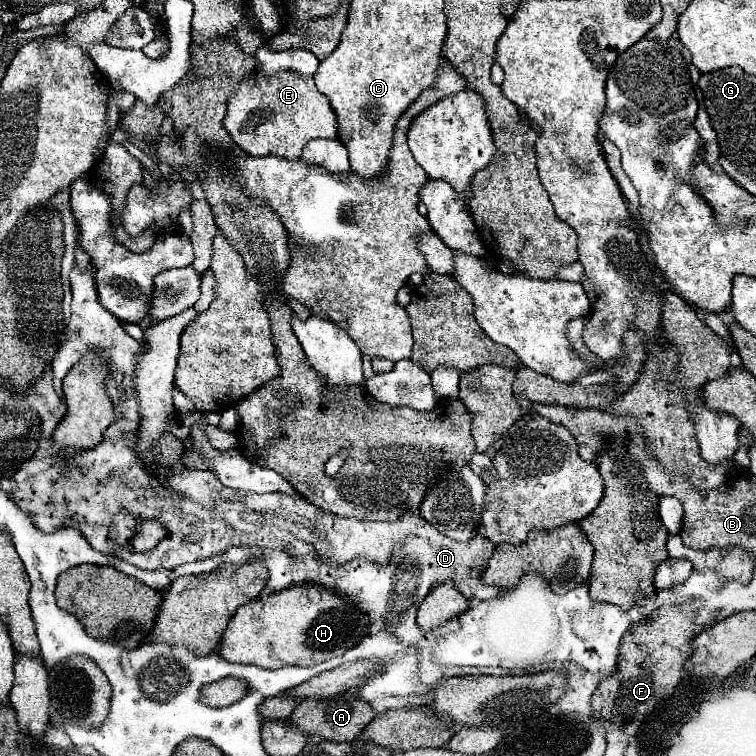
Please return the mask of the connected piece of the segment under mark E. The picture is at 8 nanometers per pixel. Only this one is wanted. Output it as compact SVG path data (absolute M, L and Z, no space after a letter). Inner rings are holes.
M255 70L251 76L241 80L237 90L231 94L223 126L235 144L249 156L299 160L301 150L309 140L337 138L338 122L327 96L317 92L313 76L285 70L267 76L263 70Z

